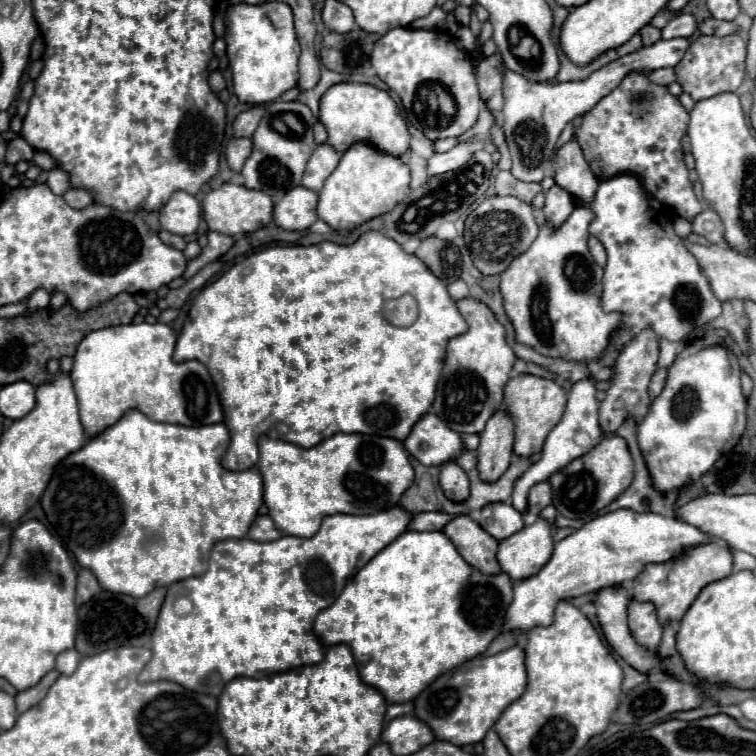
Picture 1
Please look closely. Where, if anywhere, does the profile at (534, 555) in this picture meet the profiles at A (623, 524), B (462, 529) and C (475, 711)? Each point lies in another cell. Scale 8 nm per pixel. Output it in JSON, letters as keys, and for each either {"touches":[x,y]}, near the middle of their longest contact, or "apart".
{"A":{"touches":[540,569]},"B":{"touches":[497,558]},"C":"apart"}

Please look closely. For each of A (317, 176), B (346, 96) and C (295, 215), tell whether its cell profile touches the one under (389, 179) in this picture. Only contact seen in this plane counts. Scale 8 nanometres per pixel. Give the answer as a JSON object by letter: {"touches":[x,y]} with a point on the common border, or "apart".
{"A":{"touches":[331,173]},"B":{"touches":[375,147]},"C":{"touches":[316,206]}}

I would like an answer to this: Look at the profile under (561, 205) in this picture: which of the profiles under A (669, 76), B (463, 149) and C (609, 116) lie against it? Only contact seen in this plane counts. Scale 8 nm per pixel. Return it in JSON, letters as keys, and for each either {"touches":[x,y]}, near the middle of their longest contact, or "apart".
{"A":"apart","B":"apart","C":"apart"}

